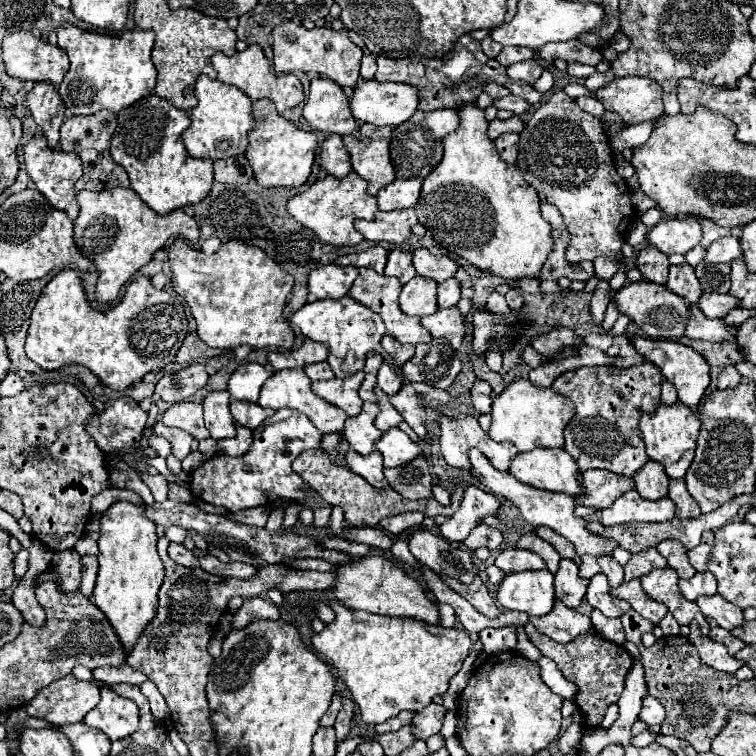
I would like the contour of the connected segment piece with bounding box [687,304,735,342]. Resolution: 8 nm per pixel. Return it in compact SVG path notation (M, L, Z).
M691 304L691 320L687 322L687 336L699 338L707 342L725 342L727 334L735 334L735 326L727 324L725 320L711 320L705 318L705 314L699 310L697 304Z

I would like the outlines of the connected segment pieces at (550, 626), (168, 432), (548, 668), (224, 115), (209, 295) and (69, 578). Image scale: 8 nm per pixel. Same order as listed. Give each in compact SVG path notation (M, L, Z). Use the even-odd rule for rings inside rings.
M555 600L555 606L549 614L541 618L531 618L531 624L541 632L553 638L559 644L567 644L575 640L579 634L587 634L593 630L593 624L589 616L579 614L573 608L567 608L563 602Z
M157 422L153 426L153 432L159 434L159 436L165 436L171 444L173 444L173 454L183 460L189 452L191 452L191 442L193 442L193 436L189 432L183 432L179 428L169 428L165 426L163 422Z
M543 656L543 658L537 660L537 664L541 666L541 678L545 680L545 684L547 684L555 694L563 696L565 700L573 700L573 698L577 696L575 684L569 682L569 680L565 680L565 678L561 676L561 672L557 670L557 666L555 666L549 658Z
M199 76L195 84L195 96L199 104L191 110L191 126L181 134L187 152L195 158L231 158L245 154L247 138L251 128L255 128L253 102L239 88L223 84L221 80L211 80L209 76Z
M177 238L173 242L171 250L171 282L173 290L185 298L185 302L191 308L191 314L197 322L197 334L199 338L211 346L221 350L233 350L241 344L247 344L251 348L281 348L289 350L295 342L293 328L283 318L283 308L287 304L287 294L293 290L293 278L279 268L275 260L271 260L263 250L245 244L241 240L229 240L221 244L221 248L213 254L205 254L201 250L191 248L183 238Z
M63 550L63 552L55 552L53 554L53 562L51 568L55 568L53 572L59 576L59 586L61 592L75 592L79 590L81 584L81 564L79 564L79 554L75 550Z

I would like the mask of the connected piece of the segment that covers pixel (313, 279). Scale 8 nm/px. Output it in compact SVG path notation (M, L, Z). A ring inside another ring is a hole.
M325 264L309 274L309 292L323 300L323 298L341 298L349 292L353 280L357 278L355 266L337 266Z

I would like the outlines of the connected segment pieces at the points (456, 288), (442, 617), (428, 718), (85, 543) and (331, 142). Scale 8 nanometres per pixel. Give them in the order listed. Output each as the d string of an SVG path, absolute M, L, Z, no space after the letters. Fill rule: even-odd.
M449 278L439 284L437 288L437 304L439 308L455 306L461 300L461 284L457 278Z
M433 600L433 604L437 606L437 610L439 610L439 624L441 626L453 626L455 624L455 610L451 608L451 606L447 606L447 604L443 604L443 602L437 602L437 600Z
M429 704L425 710L417 712L413 718L413 732L419 740L427 740L433 734L439 734L441 724L443 724L445 708L439 704Z
M85 536L85 538L81 538L77 544L75 544L75 550L81 554L81 556L85 556L85 554L91 554L91 556L97 556L99 554L99 548L97 548L97 542L93 540L93 538L89 538L89 536Z
M339 134L327 138L321 146L321 166L335 178L345 178L351 172L351 158Z

